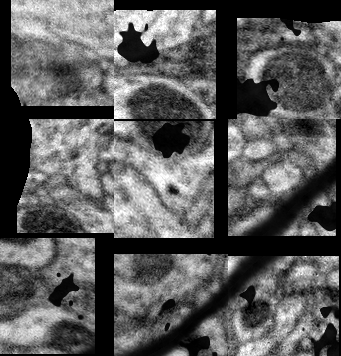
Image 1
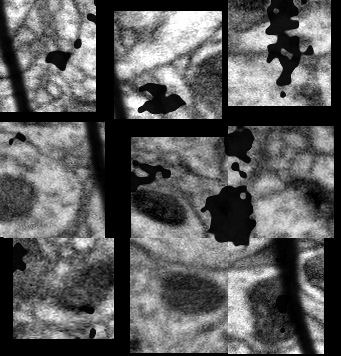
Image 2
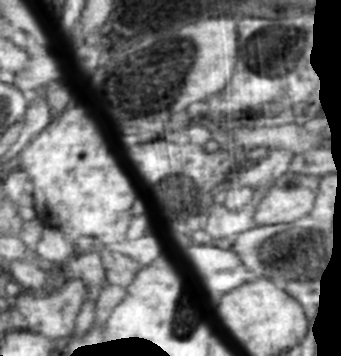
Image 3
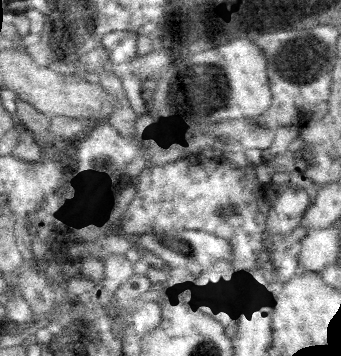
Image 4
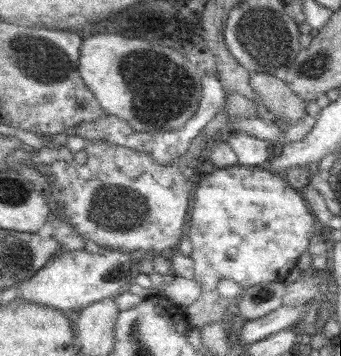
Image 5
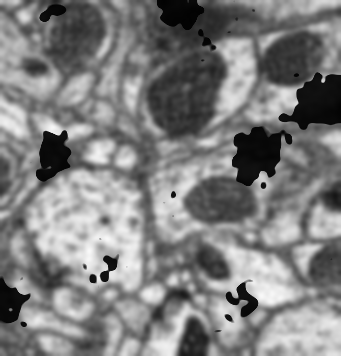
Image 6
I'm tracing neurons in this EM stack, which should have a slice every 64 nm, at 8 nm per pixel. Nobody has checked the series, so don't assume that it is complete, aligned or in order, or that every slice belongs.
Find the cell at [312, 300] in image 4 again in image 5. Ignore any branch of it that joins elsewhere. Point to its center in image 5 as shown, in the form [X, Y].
[34, 344]

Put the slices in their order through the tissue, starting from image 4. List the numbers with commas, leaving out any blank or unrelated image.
4, 3, 6, 5, 2, 1

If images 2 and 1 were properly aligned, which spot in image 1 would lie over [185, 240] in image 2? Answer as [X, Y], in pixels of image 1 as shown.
[53, 18]

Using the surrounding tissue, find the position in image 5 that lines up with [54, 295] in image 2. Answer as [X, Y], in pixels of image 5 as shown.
[298, 66]

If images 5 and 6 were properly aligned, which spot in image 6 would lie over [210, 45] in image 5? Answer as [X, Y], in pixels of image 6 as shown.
[131, 45]

